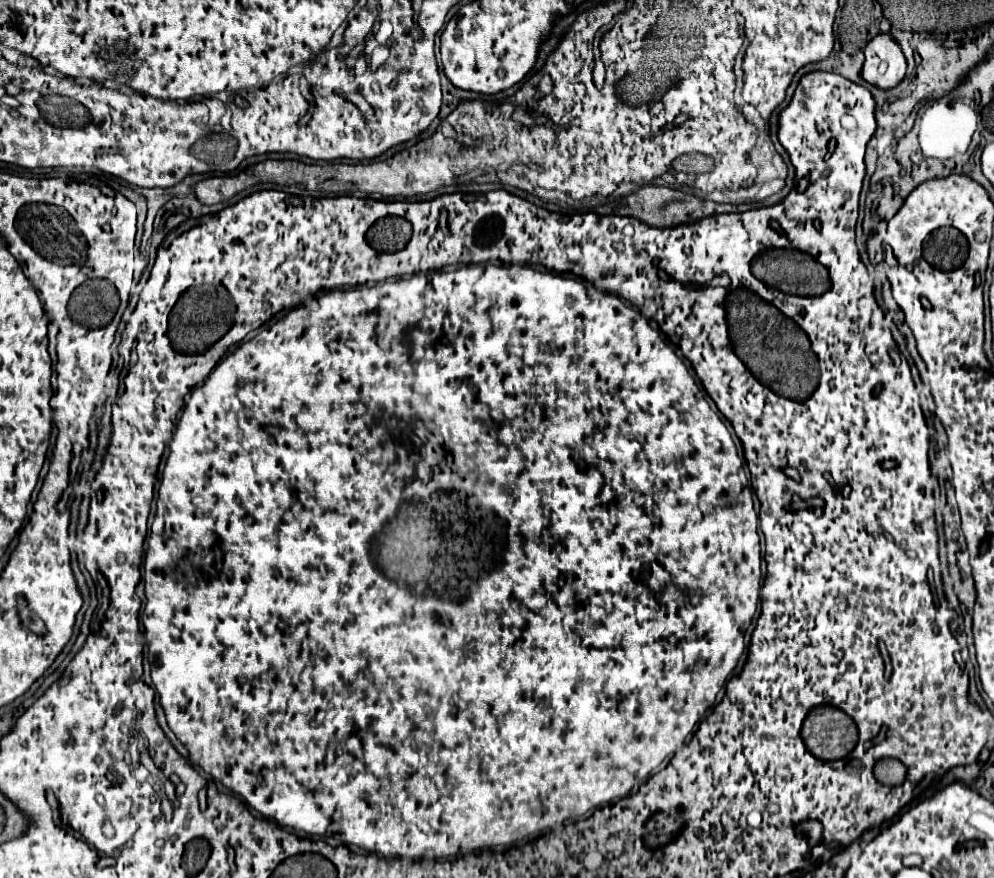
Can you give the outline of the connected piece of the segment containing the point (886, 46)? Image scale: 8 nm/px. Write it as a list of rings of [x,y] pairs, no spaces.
[[[881,33],[867,43],[865,63],[861,71],[867,83],[879,89],[893,89],[903,81],[905,69],[905,55],[893,37]]]

